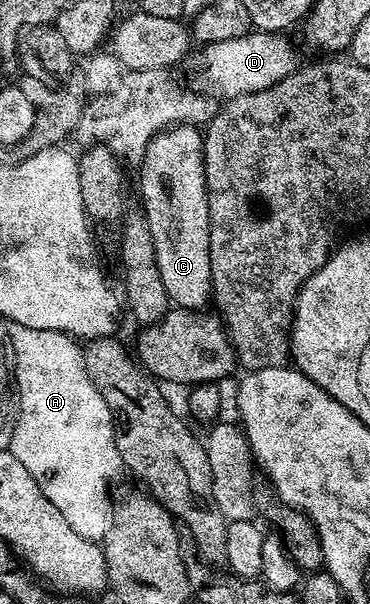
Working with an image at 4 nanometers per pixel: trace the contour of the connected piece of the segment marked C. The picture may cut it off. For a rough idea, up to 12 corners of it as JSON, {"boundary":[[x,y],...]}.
{"boundary":[[156,133],[138,176],[169,303],[211,303],[203,133]]}

